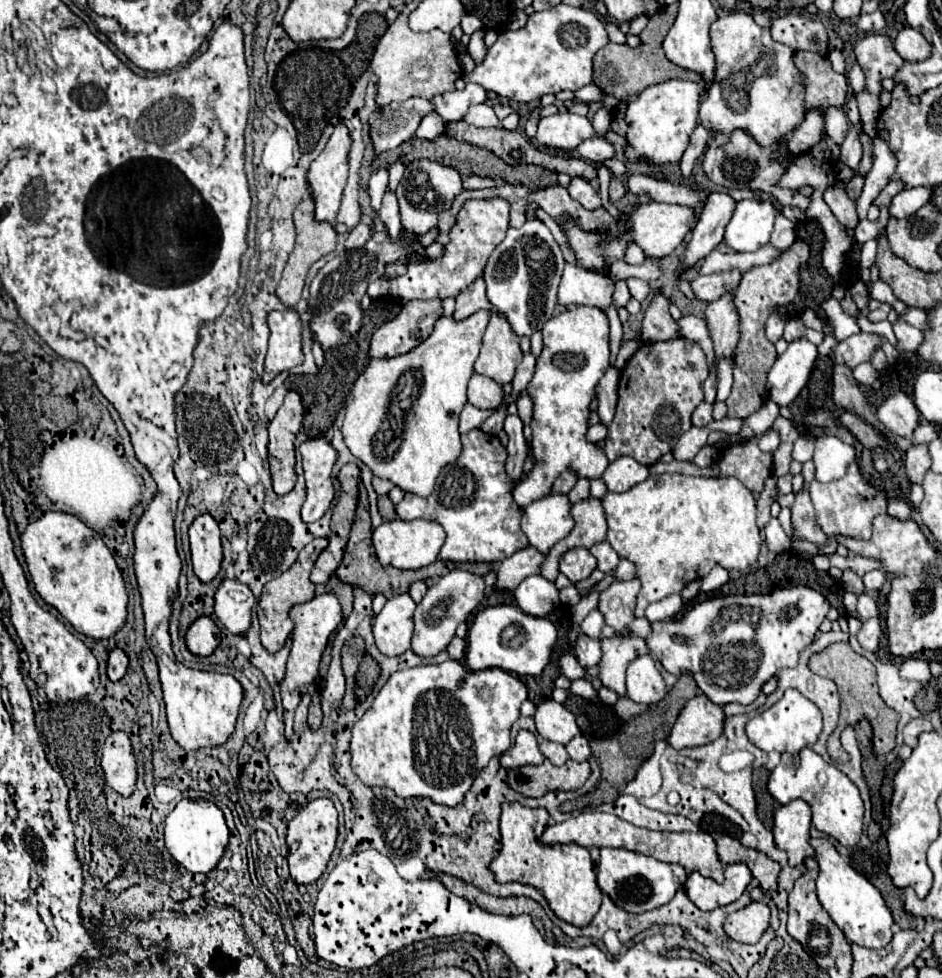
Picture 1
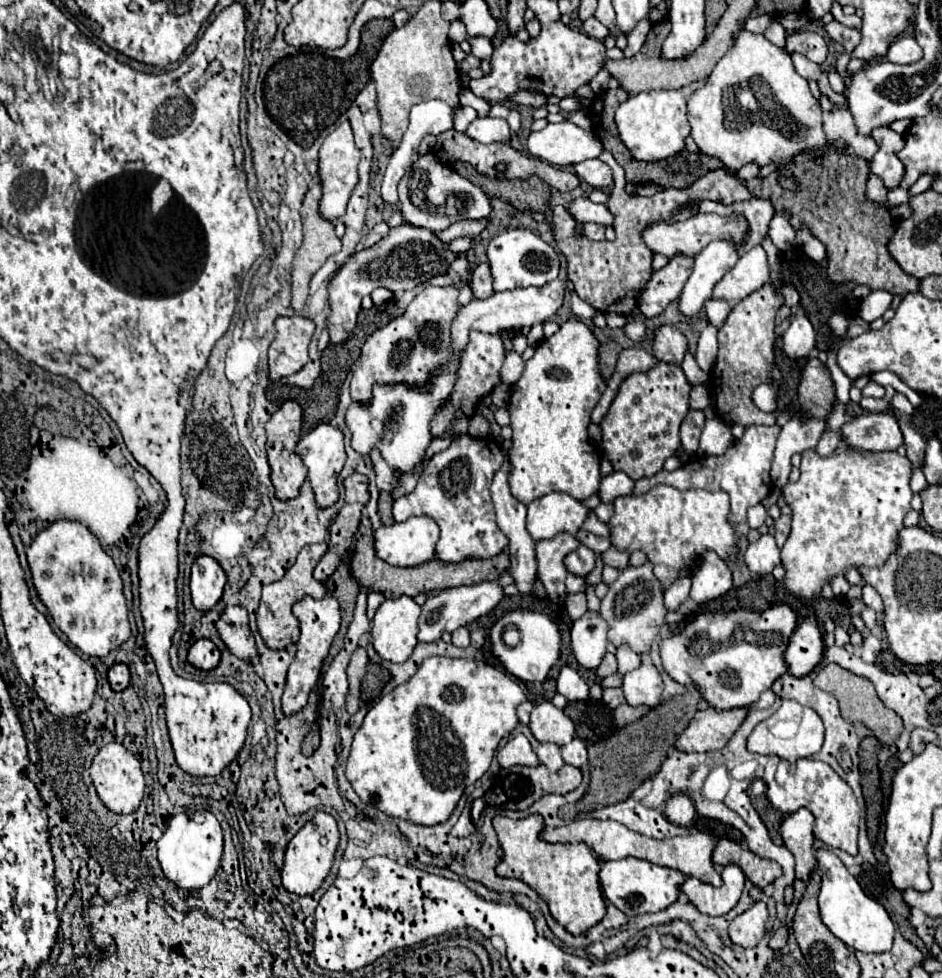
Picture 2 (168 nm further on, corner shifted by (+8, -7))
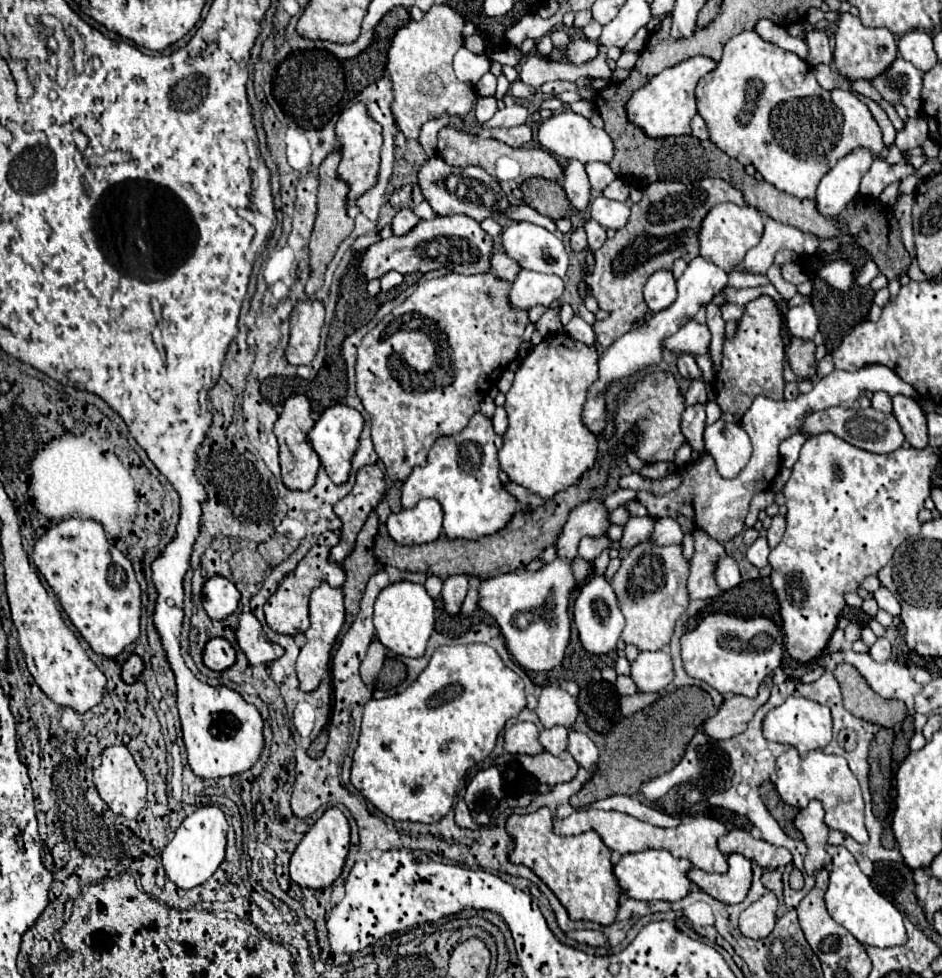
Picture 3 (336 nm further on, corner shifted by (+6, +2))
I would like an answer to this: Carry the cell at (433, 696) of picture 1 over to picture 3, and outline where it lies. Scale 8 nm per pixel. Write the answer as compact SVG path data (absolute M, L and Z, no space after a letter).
M483 643L441 645L435 649L429 665L403 693L365 703L361 735L353 755L351 783L391 819L437 823L449 813L457 785L465 773L489 757L499 731L523 709L525 683L501 661L493 647Z

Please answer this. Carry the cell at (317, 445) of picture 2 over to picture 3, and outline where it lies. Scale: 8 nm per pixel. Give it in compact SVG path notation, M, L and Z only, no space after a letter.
M333 405L329 409L325 409L325 413L319 417L319 421L313 425L313 429L309 431L309 443L313 447L313 451L319 455L321 465L325 467L329 479L335 485L343 485L349 477L351 471L351 457L359 445L359 433L363 429L363 417L359 411L347 407L347 405Z

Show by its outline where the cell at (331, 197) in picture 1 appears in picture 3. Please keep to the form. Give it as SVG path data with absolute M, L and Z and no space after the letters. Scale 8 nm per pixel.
M355 103L337 121L335 127L337 143L341 149L341 163L337 167L337 177L349 187L347 199L355 201L361 193L371 189L377 181L377 171L379 171L379 149L381 149L381 125L373 119L369 119L365 105Z

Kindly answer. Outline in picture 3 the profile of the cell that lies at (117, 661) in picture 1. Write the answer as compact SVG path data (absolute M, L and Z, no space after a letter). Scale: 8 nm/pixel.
M133 653L133 655L129 655L129 657L127 657L127 661L123 663L121 679L123 679L125 683L135 683L141 671L143 671L143 661L141 661L141 657L139 657L139 655L135 655L135 653Z

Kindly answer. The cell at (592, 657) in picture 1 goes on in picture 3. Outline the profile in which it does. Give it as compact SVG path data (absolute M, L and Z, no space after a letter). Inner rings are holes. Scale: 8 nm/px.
M595 575L579 593L575 605L573 605L573 619L575 619L575 625L577 625L577 631L579 631L579 639L581 639L581 645L585 647L585 651L593 653L593 655L605 655L609 651L615 649L617 645L617 639L619 639L619 633L623 631L625 627L625 619L621 615L621 611L617 609L617 599L615 599L615 593L611 589L611 585L605 581L605 577L601 575ZM597 601L603 601L609 609L609 617L607 619L601 619L595 611L595 605Z

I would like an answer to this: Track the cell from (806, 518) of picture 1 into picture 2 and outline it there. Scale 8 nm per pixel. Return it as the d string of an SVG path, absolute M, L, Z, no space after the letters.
M781 516L779 520L775 520L775 542L779 548L783 548L789 532L791 532L791 516Z

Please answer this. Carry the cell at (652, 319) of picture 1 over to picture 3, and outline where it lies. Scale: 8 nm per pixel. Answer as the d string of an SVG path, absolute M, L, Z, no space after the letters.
M687 353L677 355L677 367L679 367L681 377L689 377L689 379L701 379L701 371L697 369L697 363L695 363L693 355L687 355Z

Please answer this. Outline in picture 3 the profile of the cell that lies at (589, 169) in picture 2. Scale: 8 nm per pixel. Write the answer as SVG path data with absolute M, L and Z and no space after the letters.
M599 161L585 163L585 171L589 175L589 181L591 181L591 189L593 191L603 191L617 177L607 163L599 163Z

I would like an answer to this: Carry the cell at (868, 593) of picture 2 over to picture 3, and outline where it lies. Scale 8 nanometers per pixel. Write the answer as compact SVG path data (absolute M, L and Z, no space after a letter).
M879 587L879 589L873 593L873 597L875 597L875 601L879 603L879 607L881 607L881 609L885 609L887 613L891 613L893 617L897 617L897 615L899 615L899 611L901 611L899 601L889 593L889 589Z

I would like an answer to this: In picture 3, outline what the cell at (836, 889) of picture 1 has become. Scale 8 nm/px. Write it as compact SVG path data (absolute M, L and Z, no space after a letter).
M829 845L827 853L833 859L829 887L825 893L825 905L827 905L829 915L863 945L873 945L873 947L903 945L907 941L905 927L903 927L903 915L883 895L879 895L871 887L869 877L861 873L855 857L845 847Z

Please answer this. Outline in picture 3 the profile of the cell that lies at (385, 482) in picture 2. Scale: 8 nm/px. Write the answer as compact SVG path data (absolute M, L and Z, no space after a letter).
M447 273L443 277L437 277L437 279L421 283L413 291L413 295L405 299L405 303L401 303L399 307L395 307L361 341L359 351L357 351L357 367L355 367L357 369L357 395L361 399L365 411L371 415L371 437L373 437L375 453L385 463L387 475L393 481L405 481L409 477L409 473L413 471L413 467L425 465L427 453L429 453L429 449L431 449L431 445L433 445L435 439L439 439L443 435L455 435L461 429L465 429L467 423L469 423L469 419L479 411L479 405L485 399L485 393L491 391L497 385L497 381L503 375L503 371L507 369L507 365L517 357L519 343L521 343L522 335L530 321L528 311L513 311L513 309L509 309L507 293L509 293L509 283L507 281L497 281L491 273L483 273L483 275Z

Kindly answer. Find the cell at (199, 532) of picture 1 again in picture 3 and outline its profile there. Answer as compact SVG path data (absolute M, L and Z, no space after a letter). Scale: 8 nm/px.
M213 575L203 583L203 609L211 619L225 619L237 609L239 591L223 575Z

